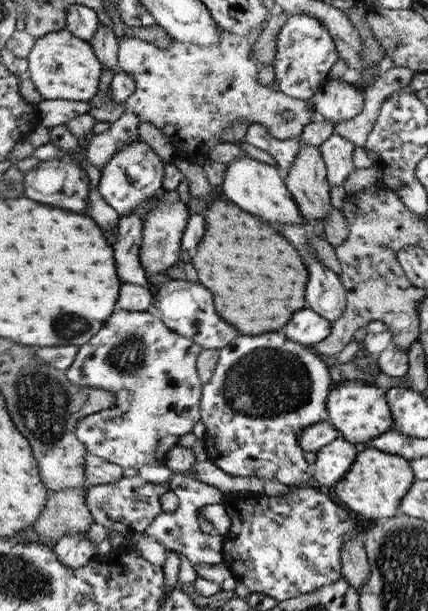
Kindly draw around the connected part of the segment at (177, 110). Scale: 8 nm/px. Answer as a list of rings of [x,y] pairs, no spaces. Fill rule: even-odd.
[[[265,22],[255,26],[251,32],[244,36],[232,34],[227,30],[217,26],[219,30],[219,42],[210,46],[201,44],[181,43],[175,40],[166,50],[159,50],[153,43],[138,39],[136,37],[124,36],[119,39],[118,48],[118,71],[127,72],[136,81],[135,91],[125,101],[126,110],[107,131],[94,135],[84,147],[84,153],[89,162],[98,167],[101,171],[108,166],[113,156],[132,141],[140,139],[138,135],[138,124],[140,122],[150,122],[168,136],[174,146],[176,159],[195,161],[196,163],[209,162],[208,152],[211,152],[216,144],[223,142],[221,136],[232,123],[236,121],[246,121],[249,126],[260,123],[267,126],[276,134],[279,139],[298,138],[309,125],[314,116],[314,110],[309,107],[306,100],[292,98],[280,90],[266,88],[257,81],[257,72],[260,62],[254,59],[254,46],[257,38],[261,35]],[[283,112],[291,112],[291,116],[286,122],[283,120]]]

